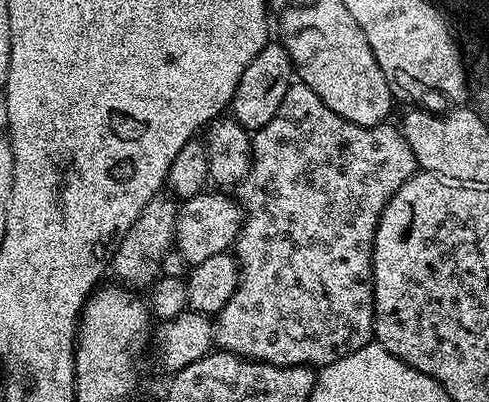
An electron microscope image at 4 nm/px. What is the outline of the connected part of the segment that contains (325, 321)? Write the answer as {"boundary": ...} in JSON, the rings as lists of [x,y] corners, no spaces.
{"boundary":[[[301,81],[291,82],[288,93],[284,93],[284,102],[276,109],[276,117],[268,121],[252,135],[252,158],[250,168],[241,183],[236,187],[236,198],[243,209],[244,218],[238,239],[234,242],[232,254],[238,260],[238,284],[236,293],[224,305],[224,309],[216,316],[214,342],[221,350],[230,351],[244,359],[257,359],[260,363],[271,363],[281,367],[308,367],[315,369],[327,367],[340,357],[348,357],[356,353],[356,349],[364,349],[374,339],[374,234],[376,225],[384,213],[384,205],[419,170],[412,149],[409,148],[401,130],[397,126],[390,127],[389,122],[378,123],[375,127],[361,127],[352,121],[344,121],[308,85]]]}

